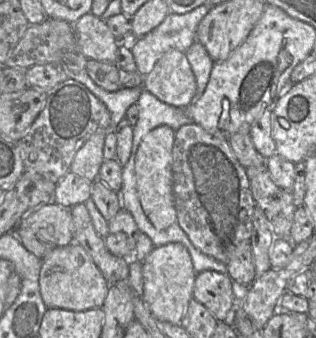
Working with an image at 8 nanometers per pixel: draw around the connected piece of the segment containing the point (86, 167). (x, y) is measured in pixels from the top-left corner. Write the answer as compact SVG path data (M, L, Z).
M97 130L77 151L70 171L93 183L98 180L98 174L104 159L104 142L108 130Z

